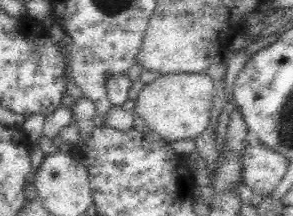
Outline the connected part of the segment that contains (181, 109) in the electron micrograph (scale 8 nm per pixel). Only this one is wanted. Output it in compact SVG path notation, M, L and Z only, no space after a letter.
M169 73L145 83L135 98L133 111L145 120L146 128L167 142L195 140L211 121L214 106L214 83L207 73Z

